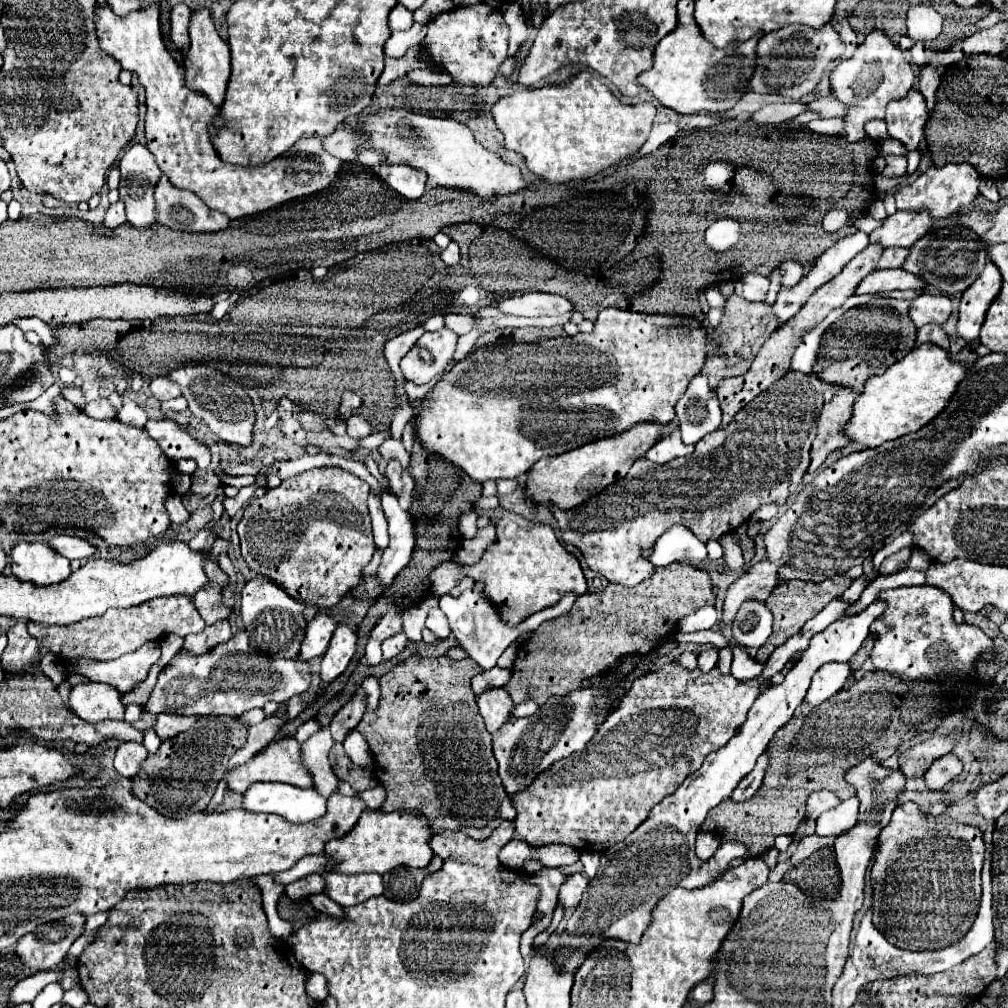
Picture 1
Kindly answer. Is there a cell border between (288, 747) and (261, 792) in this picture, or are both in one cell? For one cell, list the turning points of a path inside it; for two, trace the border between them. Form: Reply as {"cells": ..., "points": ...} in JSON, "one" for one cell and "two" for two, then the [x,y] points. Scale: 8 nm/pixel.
{"cells":"two","points":[[243,794],[246,793],[246,791],[251,787],[251,784],[259,782],[289,783],[290,785],[301,787],[302,789],[315,788]]}

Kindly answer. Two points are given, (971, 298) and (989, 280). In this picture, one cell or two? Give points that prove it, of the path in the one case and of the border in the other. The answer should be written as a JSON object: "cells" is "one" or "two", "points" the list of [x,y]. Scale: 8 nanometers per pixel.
{"cells":"one","points":[[985,289]]}

